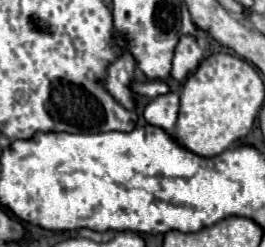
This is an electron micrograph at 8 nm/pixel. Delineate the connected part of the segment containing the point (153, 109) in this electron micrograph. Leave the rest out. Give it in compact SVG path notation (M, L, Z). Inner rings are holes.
M168 92L162 96L156 96L146 108L144 118L148 124L164 128L166 132L172 132L176 120L178 120L178 94Z

